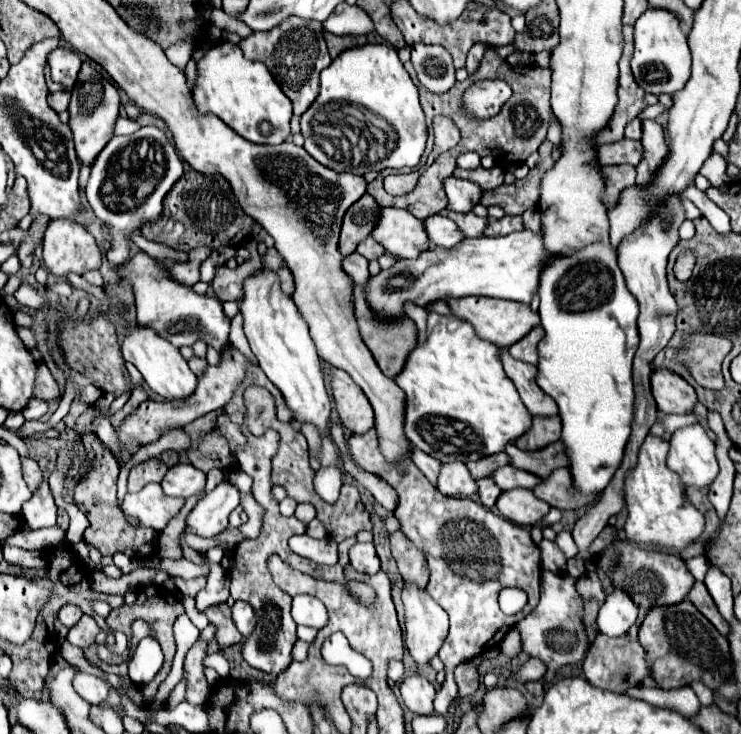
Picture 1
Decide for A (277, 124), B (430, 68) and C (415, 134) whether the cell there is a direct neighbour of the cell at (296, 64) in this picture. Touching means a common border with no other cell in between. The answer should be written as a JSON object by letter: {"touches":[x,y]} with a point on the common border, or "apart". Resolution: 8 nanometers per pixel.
{"A":{"touches":[269,73]},"B":"apart","C":{"touches":[319,86]}}

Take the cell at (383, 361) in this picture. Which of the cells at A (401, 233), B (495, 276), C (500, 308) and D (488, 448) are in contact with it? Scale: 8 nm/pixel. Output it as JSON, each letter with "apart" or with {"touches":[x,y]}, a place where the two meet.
{"A":"apart","B":{"touches":[374,312]},"C":"apart","D":{"touches":[405,360]}}

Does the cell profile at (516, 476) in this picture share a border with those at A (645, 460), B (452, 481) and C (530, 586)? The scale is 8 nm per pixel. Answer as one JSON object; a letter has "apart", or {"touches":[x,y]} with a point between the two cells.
{"A":"apart","B":"apart","C":"apart"}

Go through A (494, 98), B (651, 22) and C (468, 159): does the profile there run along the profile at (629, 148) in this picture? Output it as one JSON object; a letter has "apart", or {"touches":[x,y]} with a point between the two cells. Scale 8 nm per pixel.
{"A":"apart","B":"apart","C":"apart"}

